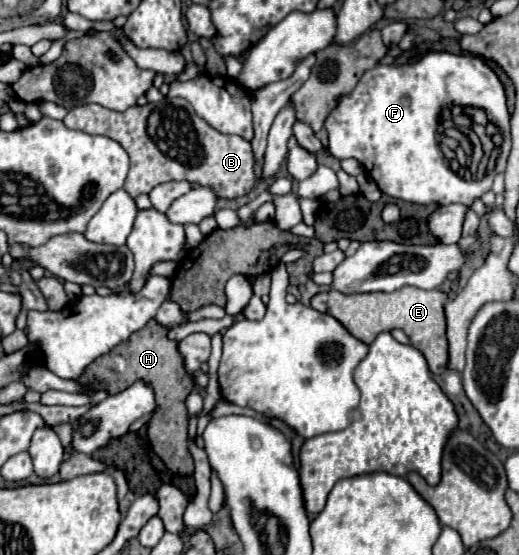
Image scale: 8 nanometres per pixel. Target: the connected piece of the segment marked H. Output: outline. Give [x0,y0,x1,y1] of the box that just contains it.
[76,320,194,476]

